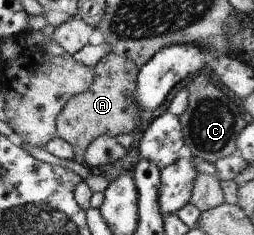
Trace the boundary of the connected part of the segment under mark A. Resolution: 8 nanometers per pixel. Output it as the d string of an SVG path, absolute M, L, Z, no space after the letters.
M115 53L106 54L97 66L91 86L86 91L72 96L56 118L56 136L69 142L74 152L84 153L97 137L139 132L146 126L147 118L136 103L134 92L137 86L139 67L127 58Z

